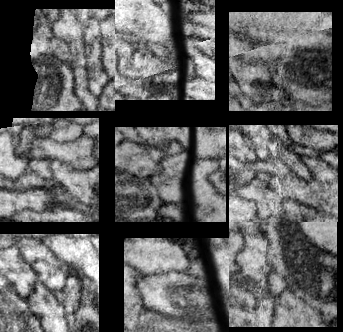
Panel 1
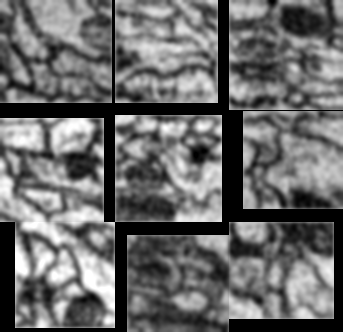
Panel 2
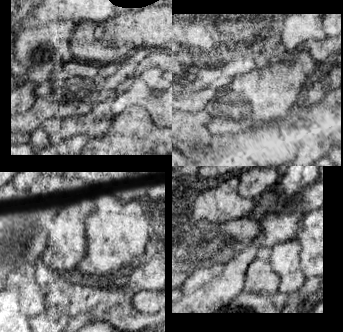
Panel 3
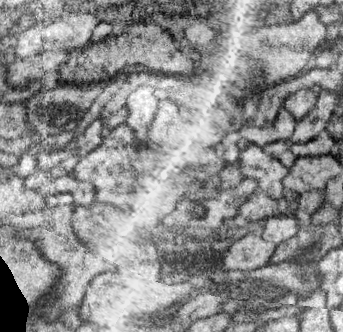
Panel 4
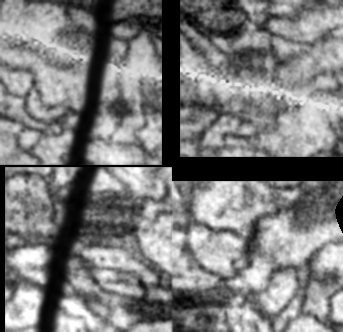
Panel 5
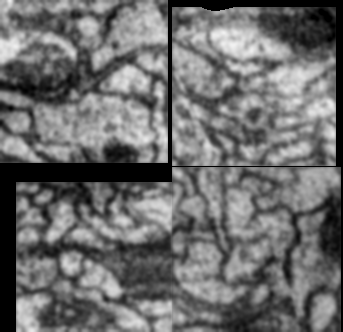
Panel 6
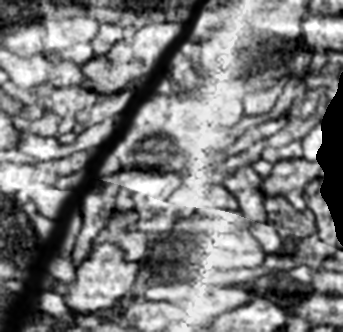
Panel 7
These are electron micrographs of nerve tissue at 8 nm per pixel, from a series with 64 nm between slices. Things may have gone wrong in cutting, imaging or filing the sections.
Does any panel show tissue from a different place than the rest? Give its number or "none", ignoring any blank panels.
none

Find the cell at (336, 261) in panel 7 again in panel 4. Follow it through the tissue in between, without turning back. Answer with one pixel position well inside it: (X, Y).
(339, 270)

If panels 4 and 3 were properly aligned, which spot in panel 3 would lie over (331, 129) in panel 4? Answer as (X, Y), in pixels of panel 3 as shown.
(336, 157)

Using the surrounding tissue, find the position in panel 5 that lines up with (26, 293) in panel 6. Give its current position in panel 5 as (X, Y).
(19, 243)

